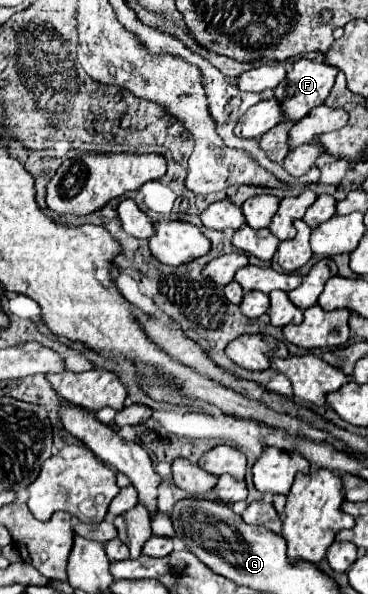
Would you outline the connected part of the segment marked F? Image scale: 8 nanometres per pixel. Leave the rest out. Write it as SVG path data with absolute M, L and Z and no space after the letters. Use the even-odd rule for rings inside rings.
M298 59L274 89L274 99L282 107L282 121L296 123L322 105L334 85L336 73L334 67L326 67L322 61Z

